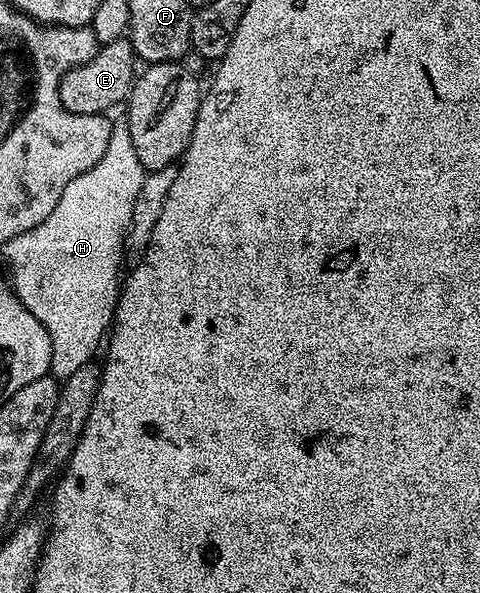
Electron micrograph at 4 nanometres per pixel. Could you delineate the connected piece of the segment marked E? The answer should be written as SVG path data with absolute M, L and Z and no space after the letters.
M123 36L99 45L96 56L79 66L73 66L58 86L60 104L73 114L106 114L113 106L121 107L130 97L130 87L136 77L136 55L129 37Z

